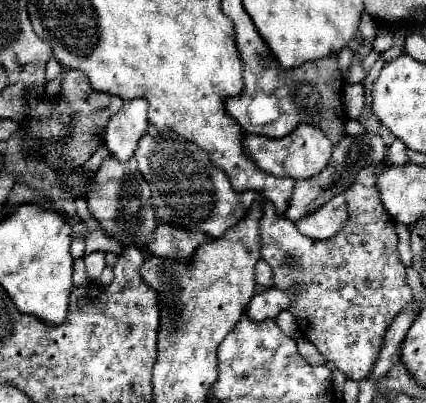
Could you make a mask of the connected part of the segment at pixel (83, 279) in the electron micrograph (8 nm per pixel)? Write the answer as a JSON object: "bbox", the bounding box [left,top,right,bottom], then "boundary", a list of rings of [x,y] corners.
{"bbox":[73,258,91,286],"boundary":[[[79,258],[79,260],[75,260],[75,266],[73,266],[73,284],[75,284],[75,286],[83,286],[83,284],[87,284],[87,282],[91,282],[91,280],[89,280],[87,274],[85,274],[83,258]]]}

